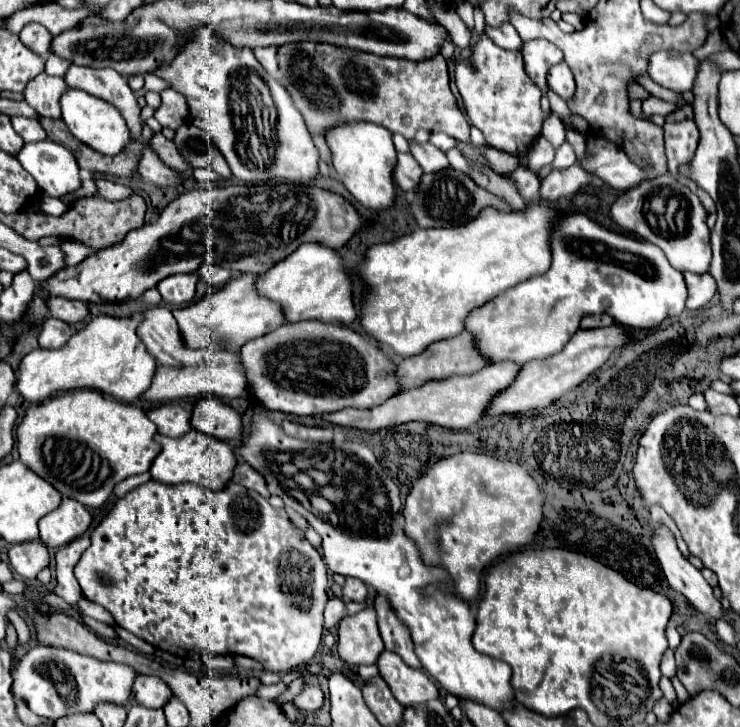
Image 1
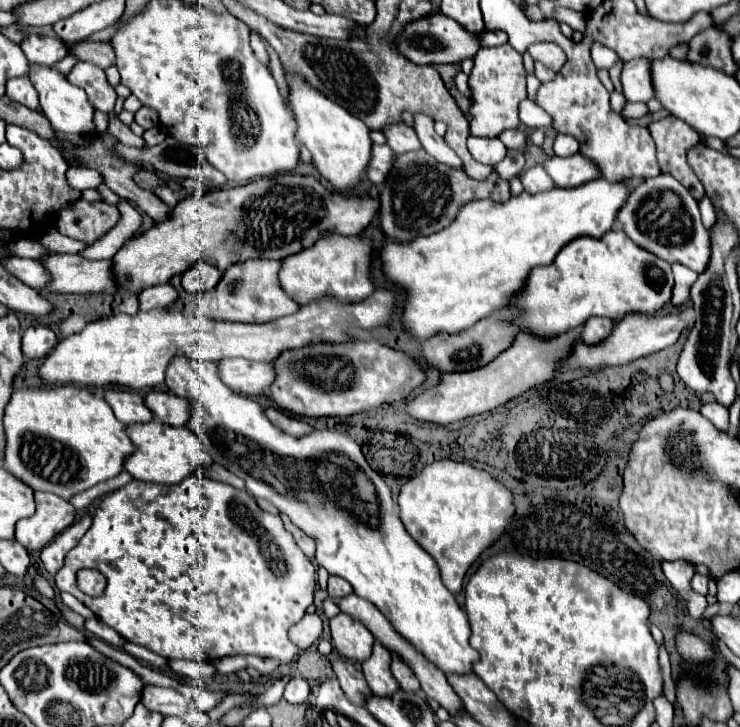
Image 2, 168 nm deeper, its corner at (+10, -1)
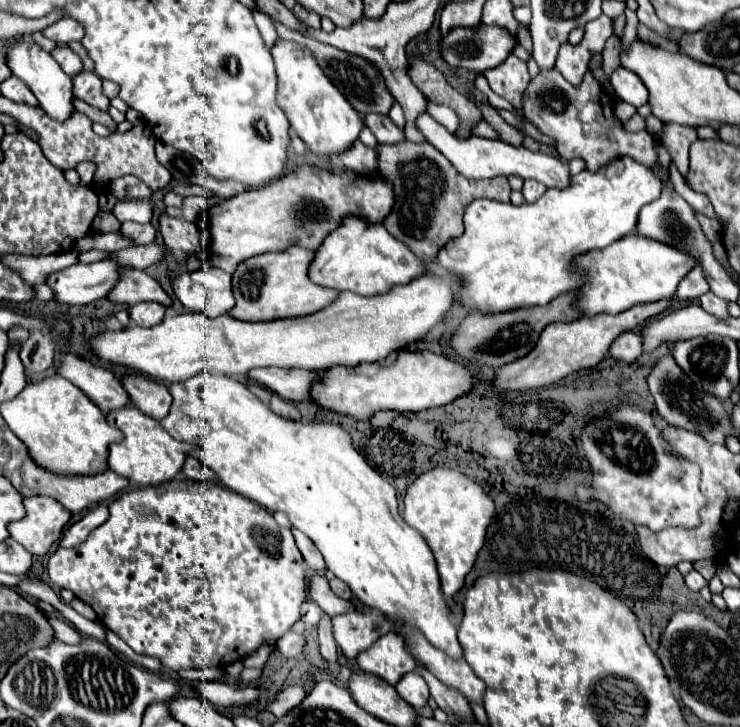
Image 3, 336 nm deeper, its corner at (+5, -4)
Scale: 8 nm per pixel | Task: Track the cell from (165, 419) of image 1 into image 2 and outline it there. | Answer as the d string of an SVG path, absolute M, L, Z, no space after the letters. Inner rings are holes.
M114 389L114 391L106 391L104 399L110 403L110 407L114 409L114 415L124 425L154 421L154 413L148 409L142 393L138 393L138 391Z

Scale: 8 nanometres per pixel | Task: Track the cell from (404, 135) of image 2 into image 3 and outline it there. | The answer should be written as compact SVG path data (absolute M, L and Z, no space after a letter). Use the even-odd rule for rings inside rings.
M365 114L361 120L373 132L377 142L381 142L381 144L397 144L399 140L403 140L403 130L397 128L391 122L389 116L383 116L383 114Z

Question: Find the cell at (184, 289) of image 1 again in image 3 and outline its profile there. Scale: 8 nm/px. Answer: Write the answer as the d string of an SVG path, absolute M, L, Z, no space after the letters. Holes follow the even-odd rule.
M141 302L129 308L129 318L137 324L137 326L155 326L163 320L165 310L163 306L155 306L155 302Z

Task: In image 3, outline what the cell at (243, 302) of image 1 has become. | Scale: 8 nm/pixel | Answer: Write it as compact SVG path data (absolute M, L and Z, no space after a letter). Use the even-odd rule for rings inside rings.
M289 246L283 252L267 252L255 258L247 258L233 274L233 294L237 304L231 310L231 316L251 322L277 320L307 316L333 304L339 296L339 290L323 288L309 280L309 264L313 258L315 252L303 246Z

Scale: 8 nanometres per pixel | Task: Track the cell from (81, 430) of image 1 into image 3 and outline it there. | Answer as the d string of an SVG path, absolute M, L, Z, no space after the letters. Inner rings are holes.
M47 376L35 384L27 384L13 400L1 406L1 416L5 418L7 426L25 442L29 448L31 458L39 462L39 466L59 472L59 474L97 474L107 468L107 446L111 442L119 442L123 434L107 424L103 412L79 390L75 384L67 382L67 378Z

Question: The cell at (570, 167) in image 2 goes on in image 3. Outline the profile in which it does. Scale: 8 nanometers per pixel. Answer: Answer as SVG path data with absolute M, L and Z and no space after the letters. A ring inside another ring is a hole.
M421 114L415 120L415 126L423 134L423 138L429 144L433 144L443 156L447 156L451 160L451 164L459 170L459 174L463 174L465 178L487 180L487 178L495 178L495 176L519 176L523 180L527 180L527 178L537 180L541 184L545 184L547 188L567 188L569 170L555 156L549 156L543 152L531 152L525 146L511 146L503 140L489 140L489 138L479 138L479 136L459 138L457 134L451 134L449 130L445 130L429 114Z

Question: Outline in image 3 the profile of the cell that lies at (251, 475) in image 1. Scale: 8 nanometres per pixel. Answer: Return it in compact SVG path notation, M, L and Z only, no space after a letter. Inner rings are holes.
M187 458L183 468L181 468L183 476L193 478L193 480L215 480L215 474L211 474L211 470L207 470L197 458Z

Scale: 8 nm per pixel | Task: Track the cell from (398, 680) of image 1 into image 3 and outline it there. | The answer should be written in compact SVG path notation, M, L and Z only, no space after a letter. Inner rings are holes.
M393 630L373 642L371 648L361 652L357 656L357 664L363 672L375 674L391 686L395 686L407 672L413 672L417 668L415 658L405 648L403 638L399 638L399 634Z

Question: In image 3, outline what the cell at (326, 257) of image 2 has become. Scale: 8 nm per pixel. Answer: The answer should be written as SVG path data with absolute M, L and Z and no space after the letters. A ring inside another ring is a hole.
M345 216L341 226L337 226L317 250L317 258L311 264L311 280L319 286L349 290L361 296L385 294L395 284L409 284L411 280L427 272L427 264L415 256L409 246L393 238L383 224L369 224L359 216Z

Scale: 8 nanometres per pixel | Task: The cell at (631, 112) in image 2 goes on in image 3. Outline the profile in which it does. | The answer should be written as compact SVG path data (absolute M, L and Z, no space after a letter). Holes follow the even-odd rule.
M617 102L617 104L613 106L613 112L615 112L615 116L617 116L621 122L625 122L625 120L629 120L629 118L637 112L637 108L631 106L631 104L625 104L625 102Z

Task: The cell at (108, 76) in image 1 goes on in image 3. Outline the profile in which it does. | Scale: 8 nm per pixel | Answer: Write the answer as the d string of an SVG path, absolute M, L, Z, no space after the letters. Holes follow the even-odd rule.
M83 70L81 74L77 74L73 78L73 94L77 98L85 100L87 104L99 108L99 110L107 110L109 108L109 98L103 96L101 80L93 72Z

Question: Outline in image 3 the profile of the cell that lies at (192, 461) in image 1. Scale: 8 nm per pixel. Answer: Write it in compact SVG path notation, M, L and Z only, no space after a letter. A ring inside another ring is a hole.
M133 404L111 410L105 414L105 418L109 424L115 424L125 436L121 442L109 446L109 456L107 456L109 470L131 482L137 482L139 486L161 484L175 478L181 472L187 454L183 454L183 446L179 446L179 442L175 442L175 438L171 438L155 418L143 414Z

